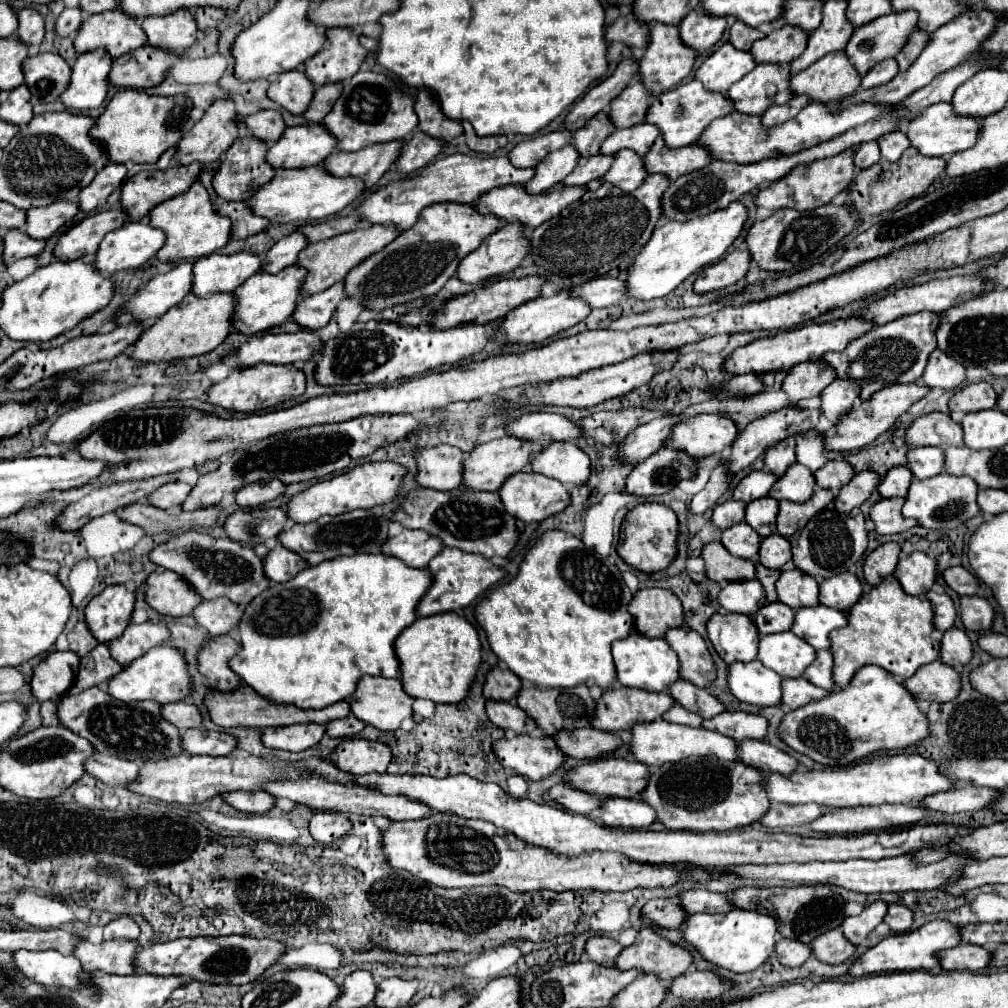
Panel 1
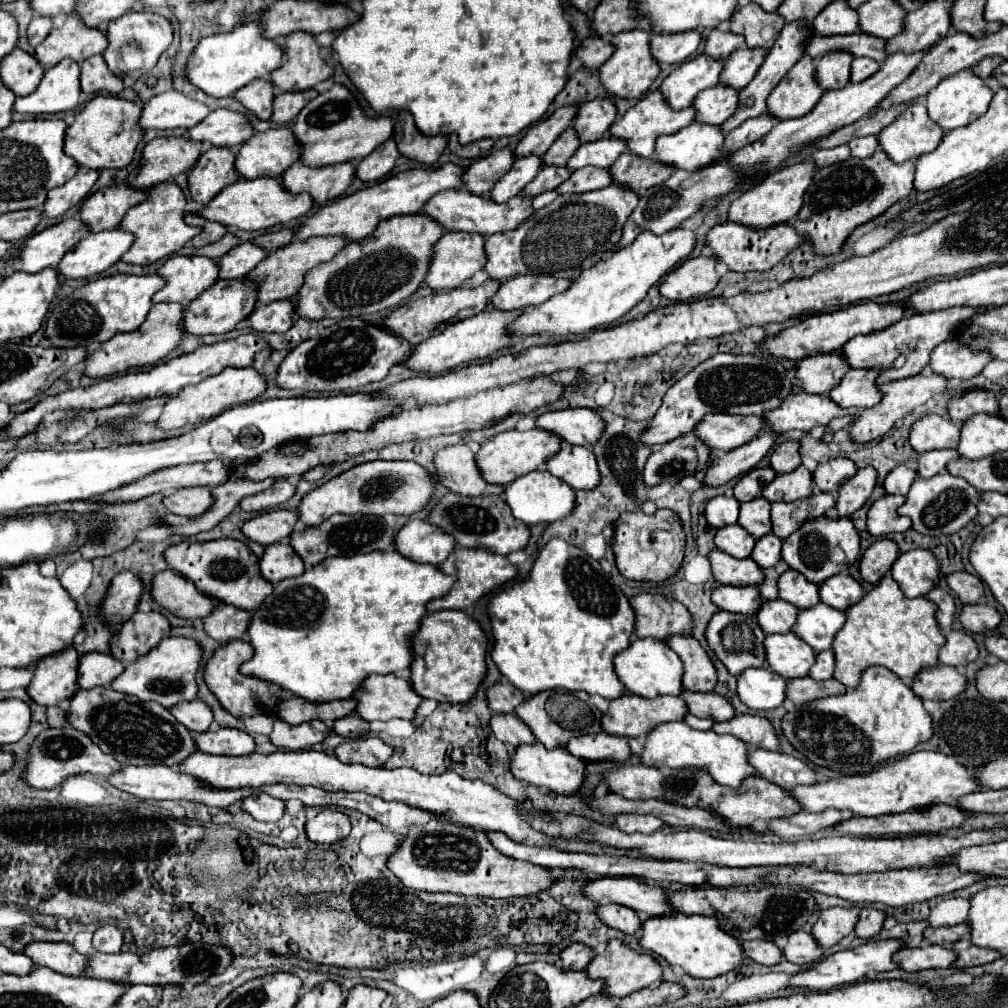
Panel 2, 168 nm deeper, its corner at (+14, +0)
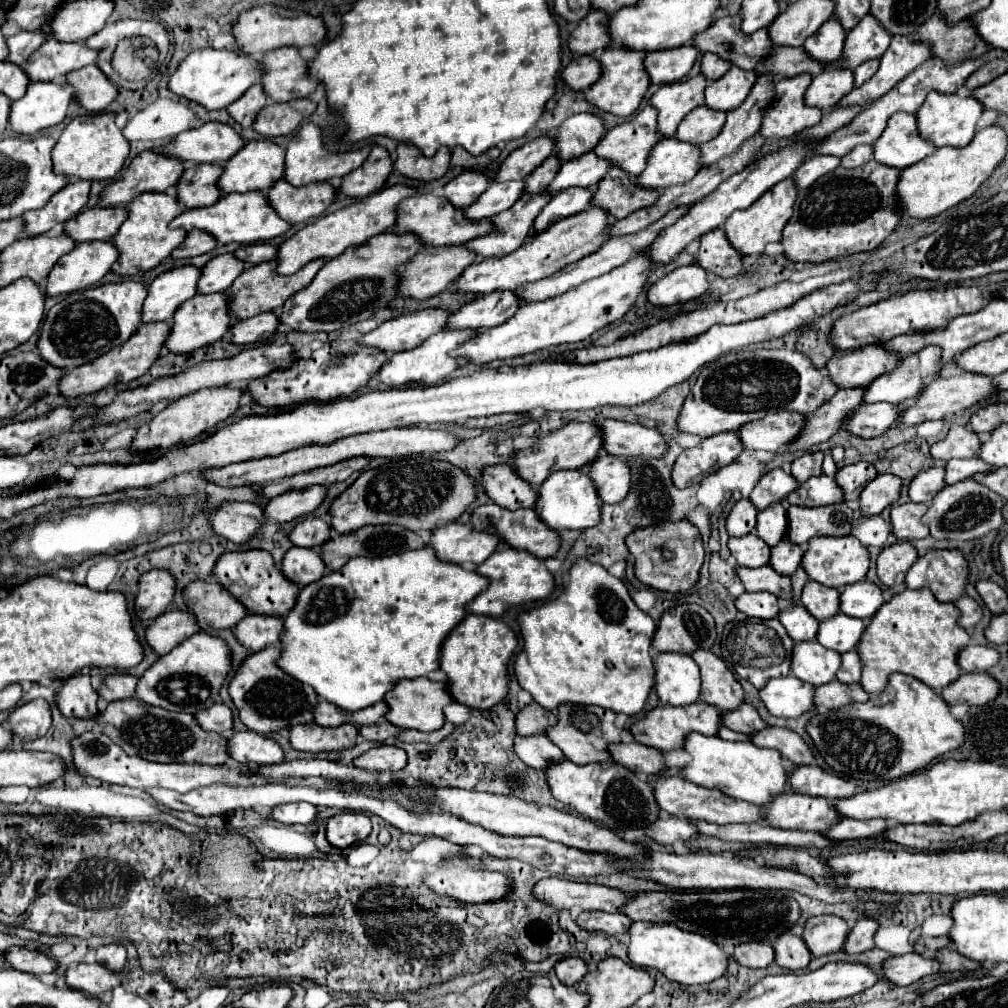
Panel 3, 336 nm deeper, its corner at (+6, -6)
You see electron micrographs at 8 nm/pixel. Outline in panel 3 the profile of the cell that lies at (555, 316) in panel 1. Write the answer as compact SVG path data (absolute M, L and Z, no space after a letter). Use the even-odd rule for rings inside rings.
M444 330L440 334L434 334L428 340L424 340L418 348L394 354L392 360L386 366L382 366L382 372L378 372L378 378L386 386L402 386L402 384L408 384L408 382L420 382L420 384L426 384L426 386L438 384L456 368L470 364L468 358L454 358L454 356L450 356L450 352L460 348L462 344L472 340L474 336L478 336L478 332L474 332L474 330Z

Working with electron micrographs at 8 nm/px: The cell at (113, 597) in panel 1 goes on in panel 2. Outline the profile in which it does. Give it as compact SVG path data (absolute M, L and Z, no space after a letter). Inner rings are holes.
M120 572L106 594L106 600L102 604L104 618L110 624L122 624L132 618L132 614L138 608L138 600L142 596L142 580L132 572Z

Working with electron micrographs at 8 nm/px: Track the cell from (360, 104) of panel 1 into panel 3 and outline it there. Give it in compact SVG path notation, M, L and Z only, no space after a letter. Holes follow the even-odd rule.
M304 122L298 130L298 134L290 140L286 150L286 172L284 178L294 186L304 186L312 182L324 182L332 178L344 178L352 170L356 170L368 156L368 148L360 148L354 152L330 152L324 146L324 132L314 122Z

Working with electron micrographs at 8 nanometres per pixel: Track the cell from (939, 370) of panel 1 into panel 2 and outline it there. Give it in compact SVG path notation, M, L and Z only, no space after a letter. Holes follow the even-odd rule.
M948 340L934 348L928 368L934 374L942 374L946 378L968 380L968 378L974 378L976 374L980 374L982 368L990 360L992 360L992 354L988 350L972 352L970 346L966 346L958 340Z

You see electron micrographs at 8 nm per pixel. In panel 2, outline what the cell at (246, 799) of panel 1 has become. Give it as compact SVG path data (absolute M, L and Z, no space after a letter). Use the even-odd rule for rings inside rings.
M260 794L260 796L250 796L242 800L240 806L260 822L278 822L284 816L286 804L284 800L276 800L276 798L270 798L268 794Z

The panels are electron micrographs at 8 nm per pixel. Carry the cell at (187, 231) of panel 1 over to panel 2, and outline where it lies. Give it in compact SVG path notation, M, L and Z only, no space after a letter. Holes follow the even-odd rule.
M162 182L152 186L146 192L146 200L142 200L138 206L132 206L120 222L120 230L134 234L134 246L130 246L130 250L120 260L126 264L152 264L172 252L178 252L186 242L190 242L190 238L194 238L200 228L188 226L184 222L184 204L186 198L178 184Z

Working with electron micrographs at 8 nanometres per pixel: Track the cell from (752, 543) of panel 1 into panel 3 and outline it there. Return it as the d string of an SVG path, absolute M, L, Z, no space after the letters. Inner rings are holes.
M746 534L740 538L730 538L728 548L738 560L738 566L758 568L768 564L770 560L770 546L766 546L756 534Z

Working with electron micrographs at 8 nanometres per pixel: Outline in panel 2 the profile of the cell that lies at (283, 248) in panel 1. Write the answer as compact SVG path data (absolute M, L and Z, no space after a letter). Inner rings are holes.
M250 242L234 246L218 262L220 278L238 280L238 278L246 276L250 270L254 270L266 256L268 256L266 250L260 250L256 244L250 244Z

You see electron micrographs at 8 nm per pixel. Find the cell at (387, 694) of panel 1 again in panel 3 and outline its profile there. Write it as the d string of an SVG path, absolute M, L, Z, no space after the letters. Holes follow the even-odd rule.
M414 678L414 680L400 680L394 684L390 692L386 692L384 702L388 704L386 720L398 728L414 728L420 732L434 732L440 730L444 724L442 708L450 704L450 694L446 692L446 684L430 682L428 678Z

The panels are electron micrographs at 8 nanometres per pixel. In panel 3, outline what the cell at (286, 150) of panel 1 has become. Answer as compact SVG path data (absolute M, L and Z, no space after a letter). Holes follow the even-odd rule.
M252 140L248 142L240 152L236 152L224 166L224 172L218 180L218 188L224 192L250 192L250 190L262 190L268 192L286 170L284 164L284 148L270 142L270 140Z

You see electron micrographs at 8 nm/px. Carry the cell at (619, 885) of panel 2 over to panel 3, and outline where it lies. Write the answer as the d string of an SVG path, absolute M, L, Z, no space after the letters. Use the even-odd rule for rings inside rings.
M542 878L534 894L562 910L568 908L572 912L580 910L604 910L604 912L622 912L622 906L626 906L626 900L632 896L628 892L622 892L618 888L608 888L600 884L584 884L584 882L568 882L564 878Z

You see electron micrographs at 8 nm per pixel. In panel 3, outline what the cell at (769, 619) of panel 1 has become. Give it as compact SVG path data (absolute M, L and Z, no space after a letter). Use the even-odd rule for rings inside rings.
M790 604L788 608L782 608L778 614L780 624L786 628L788 636L798 642L798 640L814 640L818 632L818 620L808 614L808 610L800 604Z

